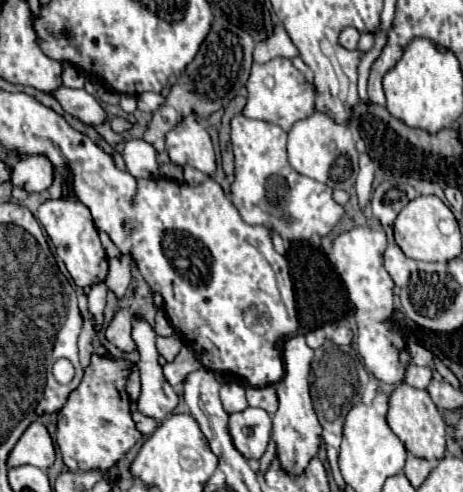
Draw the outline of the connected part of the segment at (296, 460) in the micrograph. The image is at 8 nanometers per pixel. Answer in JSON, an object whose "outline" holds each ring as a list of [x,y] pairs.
{"outline":[[[303,336],[287,338],[283,344],[283,362],[285,376],[275,384],[279,410],[273,416],[273,442],[277,448],[277,460],[287,476],[299,476],[307,470],[309,462],[317,456],[321,448],[323,428],[313,410],[313,402],[309,396],[309,364],[313,358],[313,350],[305,344]]]}

